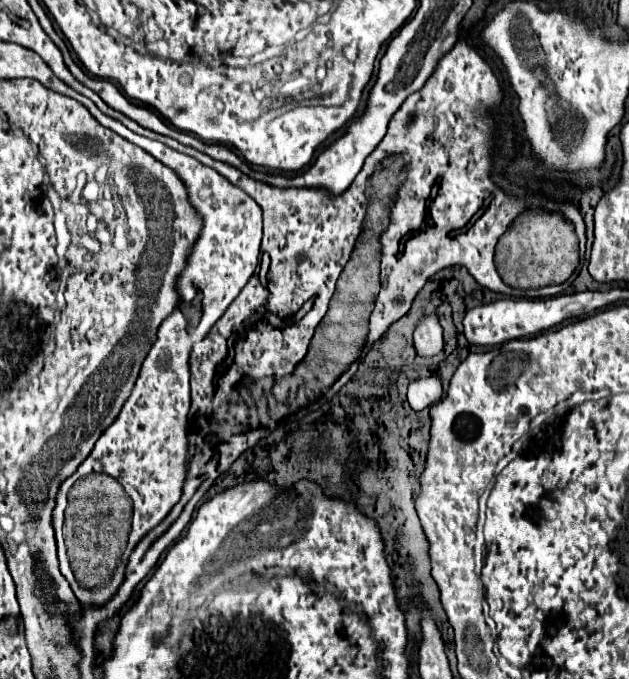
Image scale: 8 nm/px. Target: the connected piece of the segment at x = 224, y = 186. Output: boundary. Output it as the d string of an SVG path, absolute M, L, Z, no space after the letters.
M82 94L78 98L78 102L84 104L88 108L88 112L102 126L114 130L128 142L132 142L132 144L140 146L142 150L146 150L148 154L152 154L164 166L172 168L178 174L178 178L182 180L182 184L186 186L192 208L204 220L202 230L192 246L192 252L186 258L186 268L182 270L182 274L176 280L176 292L180 296L178 306L158 326L156 342L152 344L152 348L142 364L142 370L132 388L132 394L124 402L124 406L122 406L118 418L112 422L112 426L102 434L102 438L98 438L92 454L88 454L88 458L82 462L76 472L62 482L56 497L52 524L60 571L70 580L74 594L80 602L84 602L86 606L102 606L104 602L96 600L96 592L82 588L70 568L68 548L66 548L66 540L64 540L68 492L76 484L76 480L80 480L88 474L108 474L115 478L118 484L122 484L126 494L132 498L134 516L130 518L130 536L128 536L128 544L124 546L124 552L116 560L116 566L125 559L127 565L132 548L140 542L140 538L148 530L152 530L160 520L164 520L164 516L170 512L170 508L180 500L184 474L186 474L186 452L188 452L186 436L188 436L188 410L190 410L190 384L188 384L190 350L198 340L202 340L208 334L208 330L214 326L214 322L226 312L230 302L240 294L244 284L254 274L254 270L258 266L258 256L260 256L262 210L244 190L230 184L214 168L208 168L202 162L198 162L196 158L180 154L160 142L134 134L118 120L102 114L96 108L96 104L90 102Z

